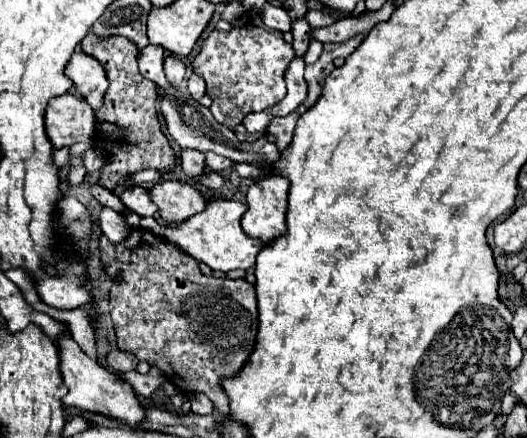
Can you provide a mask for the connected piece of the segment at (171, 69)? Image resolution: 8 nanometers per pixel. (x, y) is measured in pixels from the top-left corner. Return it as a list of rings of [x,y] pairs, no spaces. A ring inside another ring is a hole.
[[[168,55],[164,59],[164,73],[172,85],[180,85],[186,79],[186,65],[180,57]]]

